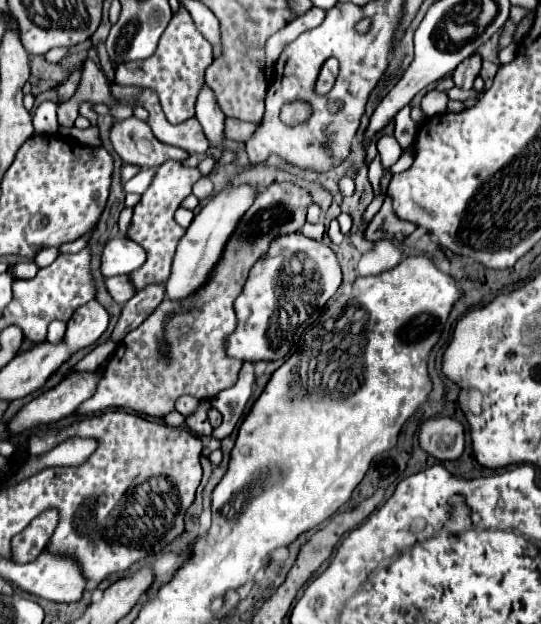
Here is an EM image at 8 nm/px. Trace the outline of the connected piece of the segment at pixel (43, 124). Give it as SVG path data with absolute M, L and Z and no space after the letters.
M45 101L35 109L35 115L33 115L35 135L57 133L57 129L59 129L59 125L57 125L57 107L58 104Z

